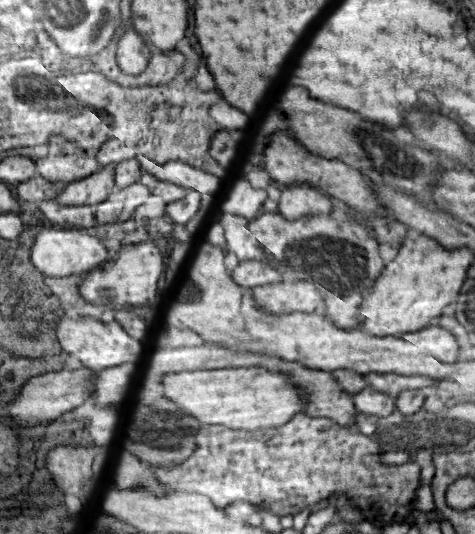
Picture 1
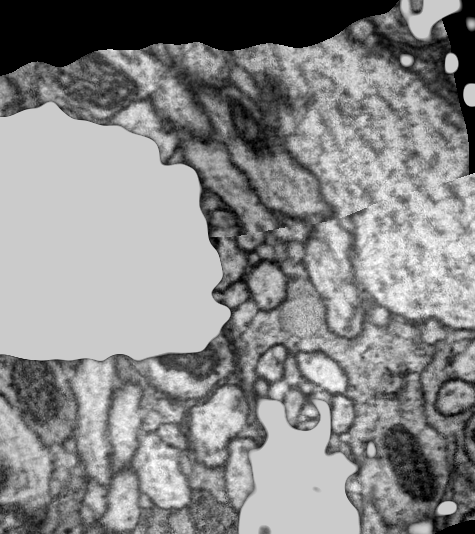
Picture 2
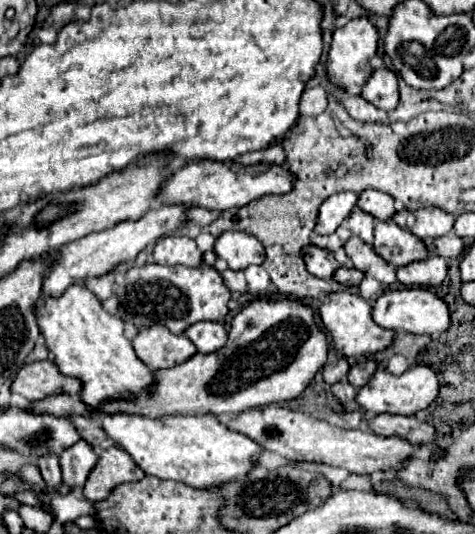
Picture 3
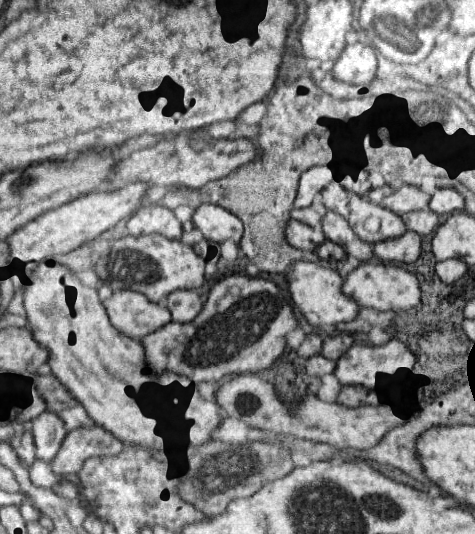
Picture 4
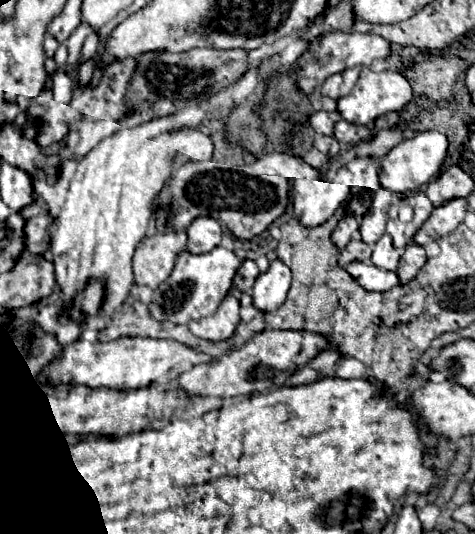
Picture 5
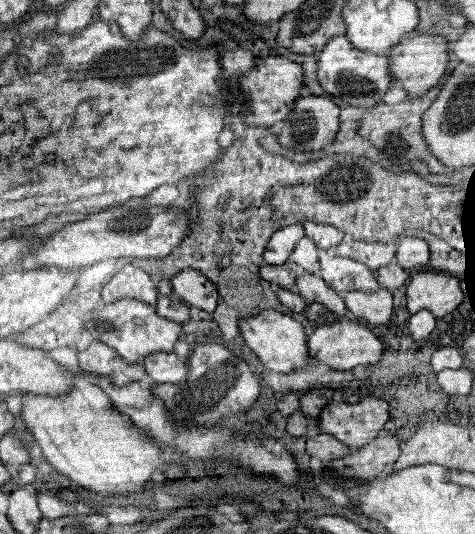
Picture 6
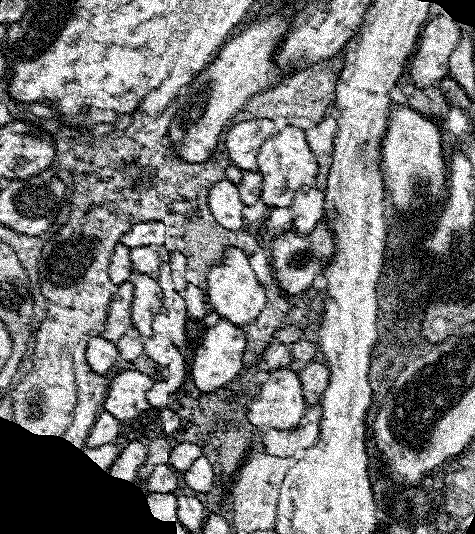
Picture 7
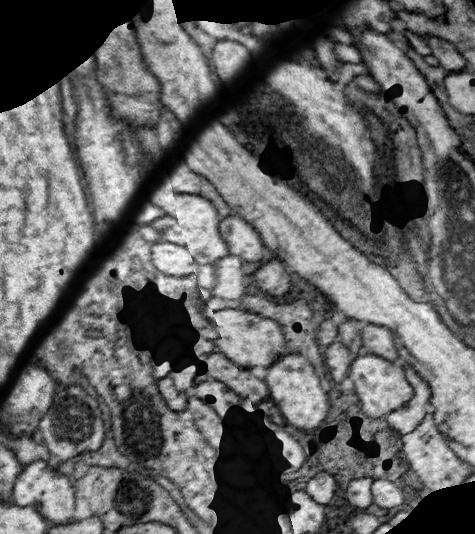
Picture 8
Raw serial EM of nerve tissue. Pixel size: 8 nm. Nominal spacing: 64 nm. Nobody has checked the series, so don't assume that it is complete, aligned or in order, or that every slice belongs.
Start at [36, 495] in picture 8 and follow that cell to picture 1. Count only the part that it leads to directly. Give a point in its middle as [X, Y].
[77, 0]

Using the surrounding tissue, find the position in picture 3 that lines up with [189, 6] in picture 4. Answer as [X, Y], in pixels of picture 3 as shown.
[209, 36]

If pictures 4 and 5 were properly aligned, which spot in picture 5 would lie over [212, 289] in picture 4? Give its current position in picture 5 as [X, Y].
[234, 237]

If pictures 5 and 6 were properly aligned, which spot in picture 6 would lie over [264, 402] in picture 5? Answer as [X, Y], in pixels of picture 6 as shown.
[126, 191]

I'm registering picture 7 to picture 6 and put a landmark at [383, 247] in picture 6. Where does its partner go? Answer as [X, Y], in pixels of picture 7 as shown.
[105, 327]

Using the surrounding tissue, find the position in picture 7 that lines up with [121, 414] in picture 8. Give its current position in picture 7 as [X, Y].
[73, 233]

